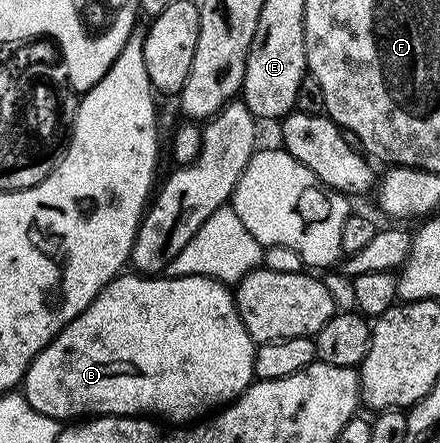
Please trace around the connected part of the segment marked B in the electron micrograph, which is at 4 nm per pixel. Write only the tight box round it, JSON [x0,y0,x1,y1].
[24,273,256,425]

